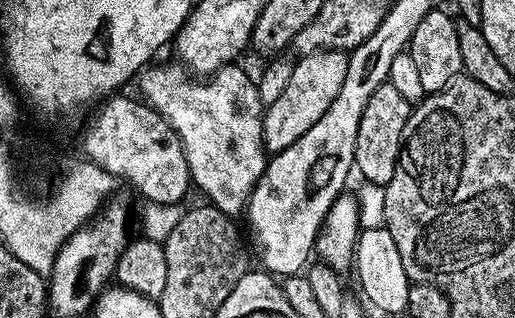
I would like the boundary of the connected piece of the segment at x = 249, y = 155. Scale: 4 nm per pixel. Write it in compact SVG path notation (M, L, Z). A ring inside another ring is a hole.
M153 63L139 73L140 92L143 103L170 122L182 138L186 150L186 162L190 166L192 184L205 192L207 203L213 204L233 218L239 217L247 209L248 200L255 184L262 178L264 168L270 159L264 146L264 118L260 103L260 90L255 79L252 80L237 66L220 68L207 78L193 79L179 63Z

